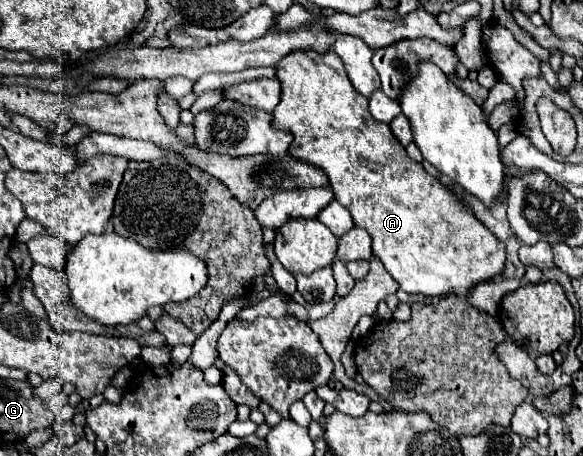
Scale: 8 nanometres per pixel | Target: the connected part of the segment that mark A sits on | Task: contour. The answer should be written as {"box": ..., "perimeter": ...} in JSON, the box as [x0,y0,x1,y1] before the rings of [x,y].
{"box":[272,48,506,298],"perimeter":[[[330,48],[326,50],[326,54],[318,54],[316,50],[296,50],[296,52],[290,52],[286,54],[286,58],[282,58],[282,62],[278,62],[276,66],[276,78],[280,80],[280,88],[282,88],[282,98],[280,98],[280,104],[274,108],[272,112],[272,126],[276,130],[284,130],[284,132],[290,132],[294,136],[288,152],[292,158],[296,160],[302,160],[302,162],[308,162],[316,168],[320,168],[328,180],[330,180],[330,186],[332,186],[332,192],[336,196],[336,200],[348,208],[352,220],[354,220],[354,226],[358,228],[364,228],[370,238],[372,238],[372,252],[374,256],[380,258],[380,262],[384,264],[384,268],[390,272],[390,276],[400,284],[400,288],[404,292],[410,292],[410,294],[422,294],[422,296],[428,296],[428,298],[436,298],[436,296],[446,296],[446,294],[458,294],[458,296],[464,296],[474,284],[478,282],[484,282],[484,280],[490,280],[494,276],[498,276],[502,270],[504,270],[504,260],[506,260],[506,254],[504,254],[504,246],[502,242],[498,242],[494,238],[494,234],[490,234],[474,216],[472,212],[468,210],[468,206],[464,206],[446,186],[442,186],[438,182],[438,178],[432,178],[424,168],[422,164],[414,162],[412,158],[408,158],[406,150],[402,148],[402,144],[390,134],[390,126],[384,124],[384,122],[378,122],[370,112],[368,112],[368,98],[364,98],[362,94],[358,94],[354,90],[354,86],[350,84],[348,76],[346,76],[346,70],[344,70],[344,64],[338,60],[338,54]]]}

